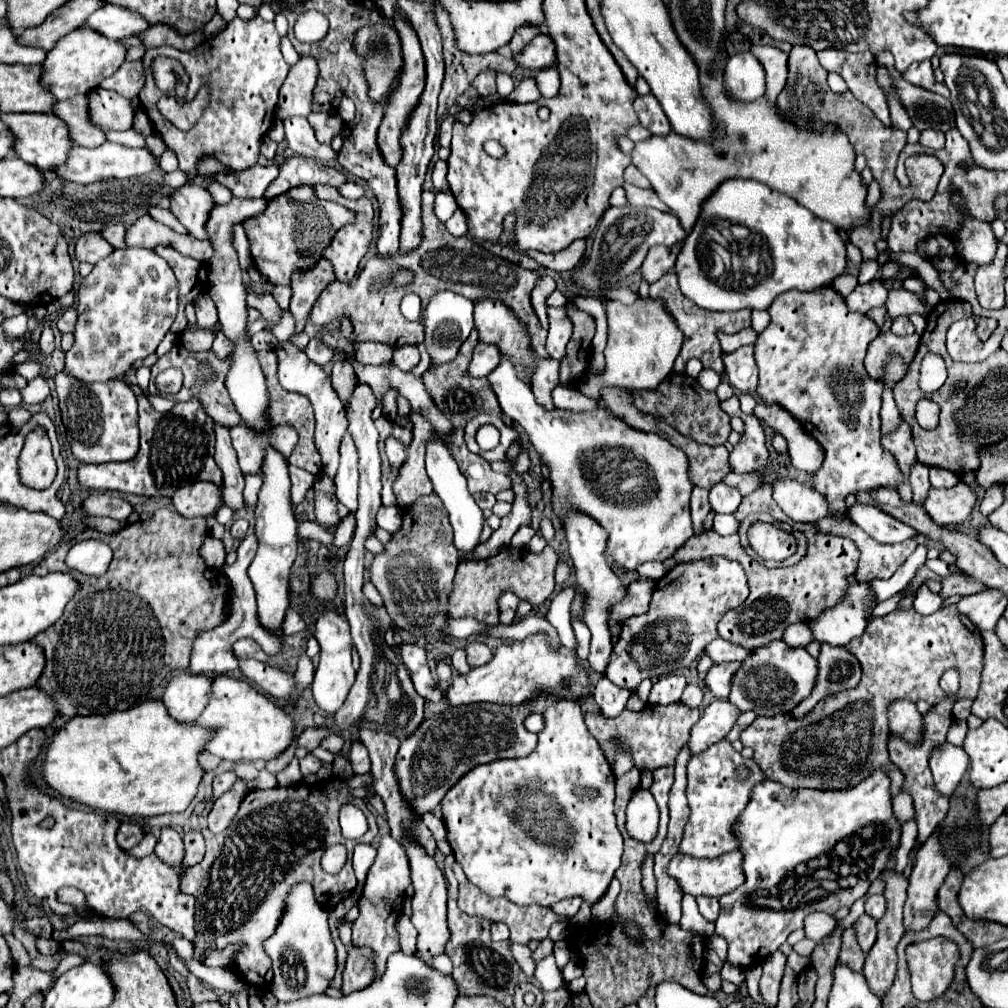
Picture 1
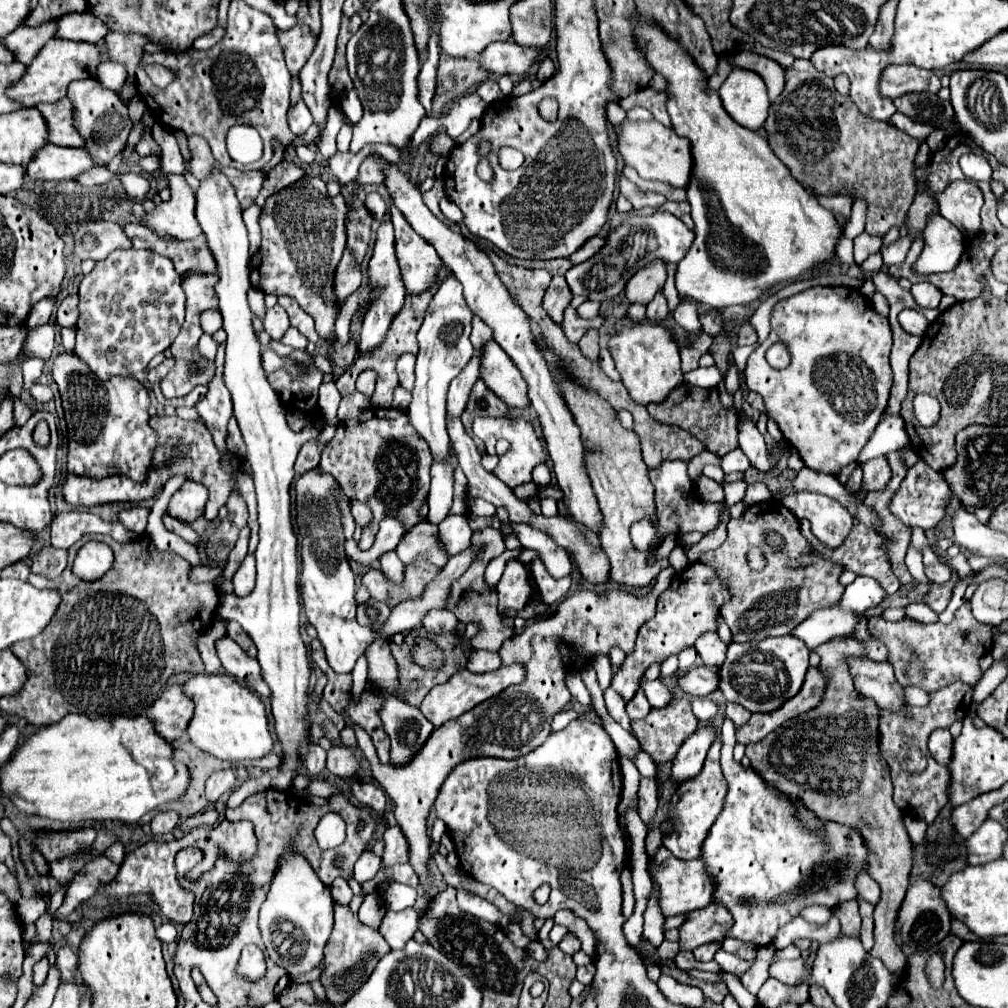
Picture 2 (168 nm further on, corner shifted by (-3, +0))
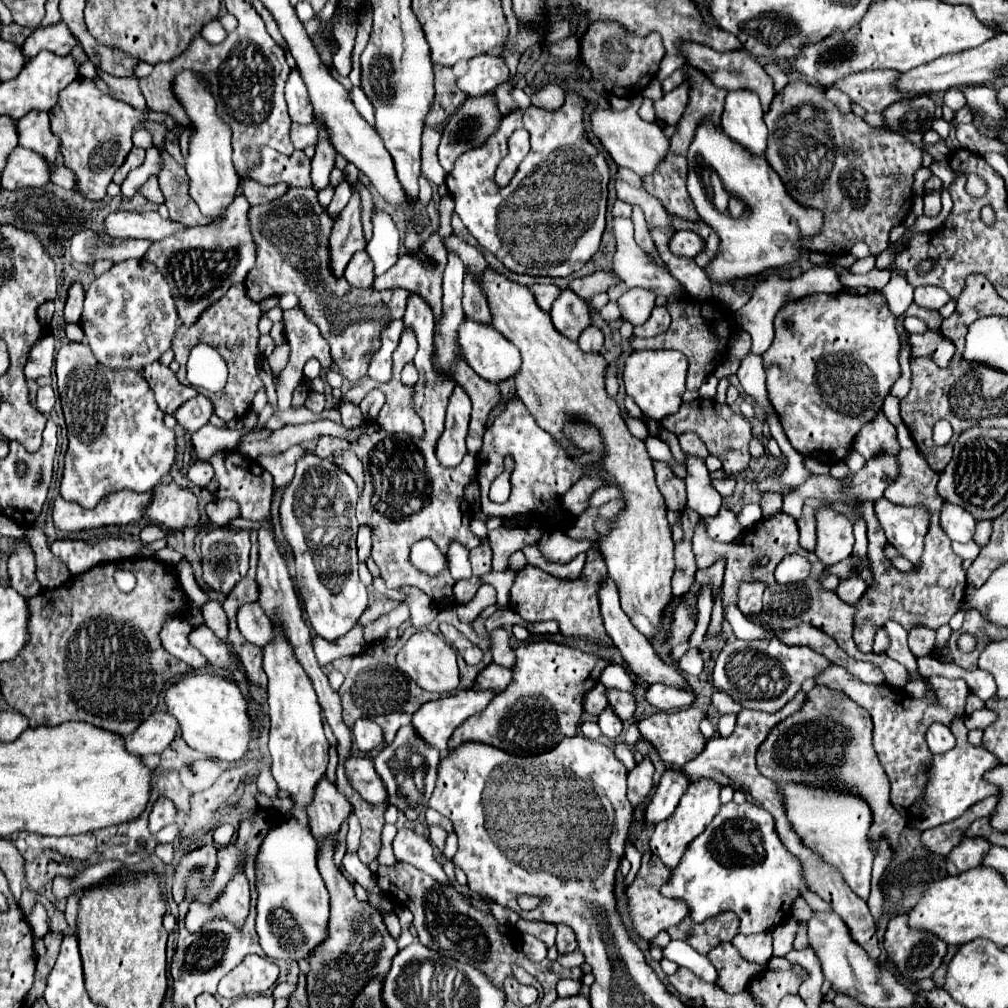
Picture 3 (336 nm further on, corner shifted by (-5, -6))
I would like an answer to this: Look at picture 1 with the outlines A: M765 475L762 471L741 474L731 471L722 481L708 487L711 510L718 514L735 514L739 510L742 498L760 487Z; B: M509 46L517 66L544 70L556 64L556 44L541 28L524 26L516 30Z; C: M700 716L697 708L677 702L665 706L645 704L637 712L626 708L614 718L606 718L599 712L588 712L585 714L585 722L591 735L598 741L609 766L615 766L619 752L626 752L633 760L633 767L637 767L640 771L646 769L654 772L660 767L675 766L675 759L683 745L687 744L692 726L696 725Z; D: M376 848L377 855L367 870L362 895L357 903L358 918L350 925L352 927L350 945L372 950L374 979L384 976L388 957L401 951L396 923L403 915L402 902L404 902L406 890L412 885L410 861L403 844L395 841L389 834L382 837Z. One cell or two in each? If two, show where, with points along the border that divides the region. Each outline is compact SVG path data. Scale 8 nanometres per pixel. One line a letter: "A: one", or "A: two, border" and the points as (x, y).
A: two, border (721, 481), (736, 488), (743, 496)
B: two, border (543, 30), (527, 44), (514, 57)
C: one
D: one

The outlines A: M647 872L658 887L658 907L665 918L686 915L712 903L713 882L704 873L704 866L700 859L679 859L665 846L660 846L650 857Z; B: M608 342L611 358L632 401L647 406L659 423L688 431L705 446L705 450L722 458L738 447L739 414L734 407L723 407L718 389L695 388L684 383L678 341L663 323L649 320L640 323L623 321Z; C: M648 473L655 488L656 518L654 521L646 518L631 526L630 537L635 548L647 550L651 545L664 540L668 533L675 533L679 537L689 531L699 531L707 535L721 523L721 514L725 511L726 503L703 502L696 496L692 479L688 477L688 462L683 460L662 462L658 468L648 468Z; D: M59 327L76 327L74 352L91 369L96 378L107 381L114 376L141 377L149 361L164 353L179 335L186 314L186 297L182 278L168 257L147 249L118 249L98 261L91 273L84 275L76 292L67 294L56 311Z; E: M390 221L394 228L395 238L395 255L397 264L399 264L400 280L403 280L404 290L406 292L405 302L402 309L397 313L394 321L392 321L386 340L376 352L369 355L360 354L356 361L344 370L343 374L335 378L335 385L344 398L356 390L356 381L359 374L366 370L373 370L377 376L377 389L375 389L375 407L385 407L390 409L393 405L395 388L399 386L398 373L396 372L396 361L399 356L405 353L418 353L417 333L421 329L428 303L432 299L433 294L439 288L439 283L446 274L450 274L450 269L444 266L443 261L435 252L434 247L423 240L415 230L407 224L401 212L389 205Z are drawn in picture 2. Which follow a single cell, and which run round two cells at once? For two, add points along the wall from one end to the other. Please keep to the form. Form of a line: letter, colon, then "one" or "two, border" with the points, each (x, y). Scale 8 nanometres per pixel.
A: one
B: two, border (683, 382), (664, 400), (650, 403), (647, 406)
C: one
D: two, border (76, 292), (79, 300), (77, 303), (76, 326)
E: two, border (443, 265), (438, 272), (437, 281), (432, 287), (418, 295), (406, 296)

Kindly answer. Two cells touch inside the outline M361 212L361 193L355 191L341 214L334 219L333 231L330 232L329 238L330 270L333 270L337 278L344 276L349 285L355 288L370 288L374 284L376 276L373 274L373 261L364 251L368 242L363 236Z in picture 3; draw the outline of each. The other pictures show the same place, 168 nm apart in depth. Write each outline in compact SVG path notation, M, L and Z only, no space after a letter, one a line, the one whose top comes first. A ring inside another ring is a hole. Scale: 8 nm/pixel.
M355 191L341 214L334 219L329 238L330 270L337 278L344 276L353 255L365 250L368 243L363 236L361 212L361 193Z
M364 250L353 255L344 271L344 277L355 288L370 288L374 284L374 264Z

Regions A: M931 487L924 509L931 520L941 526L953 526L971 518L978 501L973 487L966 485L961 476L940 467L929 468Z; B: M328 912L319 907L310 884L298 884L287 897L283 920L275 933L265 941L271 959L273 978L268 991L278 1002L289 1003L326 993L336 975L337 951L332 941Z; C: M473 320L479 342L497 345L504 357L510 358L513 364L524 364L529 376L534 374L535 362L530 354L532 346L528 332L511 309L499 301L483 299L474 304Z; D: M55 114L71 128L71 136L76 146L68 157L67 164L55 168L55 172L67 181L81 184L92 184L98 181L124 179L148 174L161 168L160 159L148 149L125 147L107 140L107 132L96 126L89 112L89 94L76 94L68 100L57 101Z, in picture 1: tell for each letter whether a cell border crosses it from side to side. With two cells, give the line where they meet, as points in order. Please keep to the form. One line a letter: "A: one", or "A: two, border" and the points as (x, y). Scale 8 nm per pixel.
A: two, border (959, 482), (949, 487), (932, 488)
B: one
C: one
D: two, border (107, 140), (95, 147), (76, 146)

